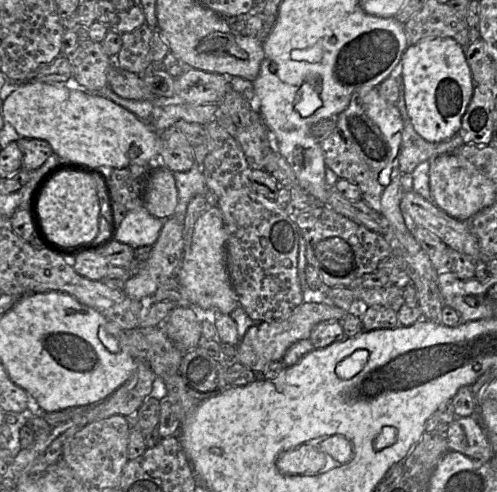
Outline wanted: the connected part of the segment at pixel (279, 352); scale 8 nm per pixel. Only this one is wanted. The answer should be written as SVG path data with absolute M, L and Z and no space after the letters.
M303 302L285 319L255 323L251 326L237 346L234 361L247 366L256 374L262 374L269 363L282 360L294 343L309 339L312 329L318 323L329 320L342 321L346 314L346 311L333 305Z

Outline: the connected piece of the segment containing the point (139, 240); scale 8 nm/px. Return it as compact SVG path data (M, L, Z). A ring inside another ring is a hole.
M145 205L138 206L127 212L117 229L115 240L129 244L134 249L153 246L167 219L153 216Z

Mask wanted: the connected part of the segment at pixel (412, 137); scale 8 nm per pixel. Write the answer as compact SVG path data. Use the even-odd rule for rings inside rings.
M399 82L399 98L396 107L403 121L402 139L399 151L398 163L402 174L410 173L422 162L431 161L443 154L454 153L464 142L456 133L448 140L441 142L428 142L424 140L415 130L407 113L404 87Z

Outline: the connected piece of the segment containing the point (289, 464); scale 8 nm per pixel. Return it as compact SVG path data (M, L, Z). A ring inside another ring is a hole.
M300 446L282 452L277 458L277 468L283 474L315 473L325 465L326 454L311 446Z

